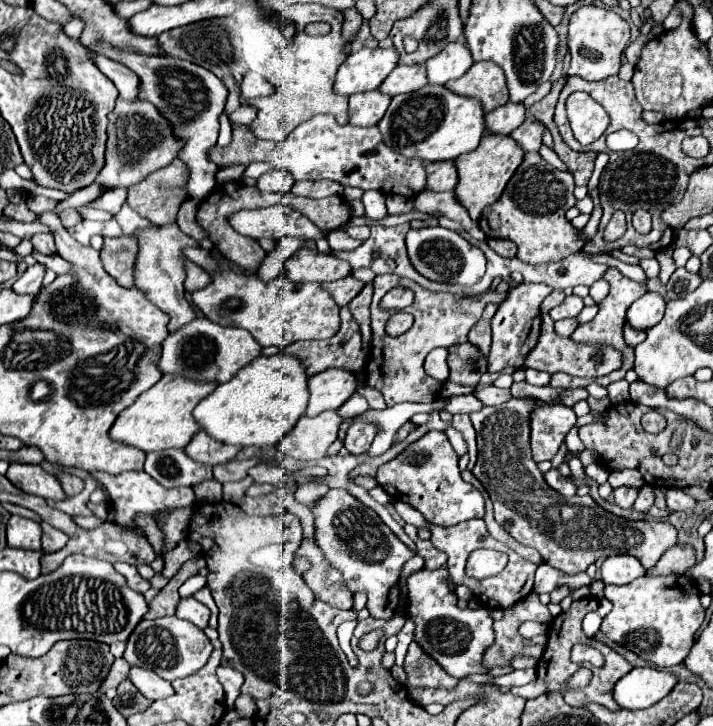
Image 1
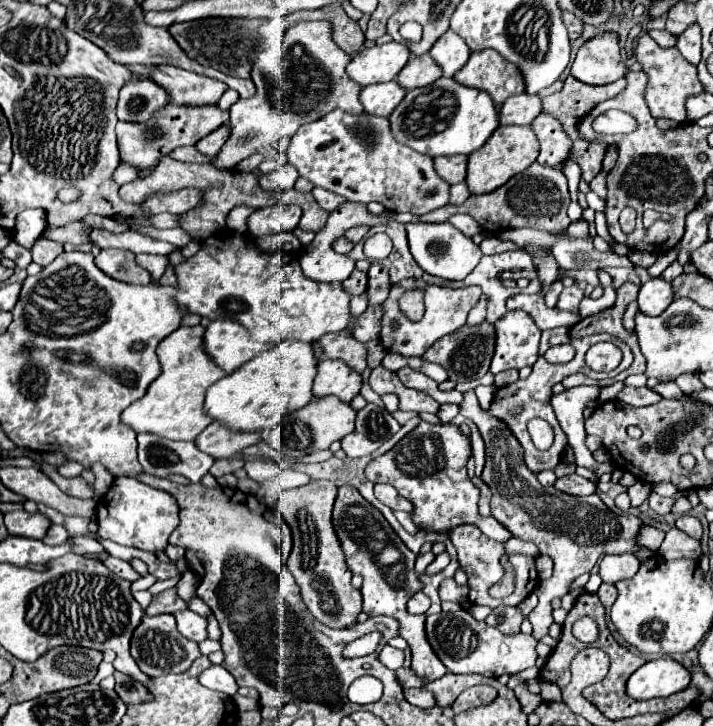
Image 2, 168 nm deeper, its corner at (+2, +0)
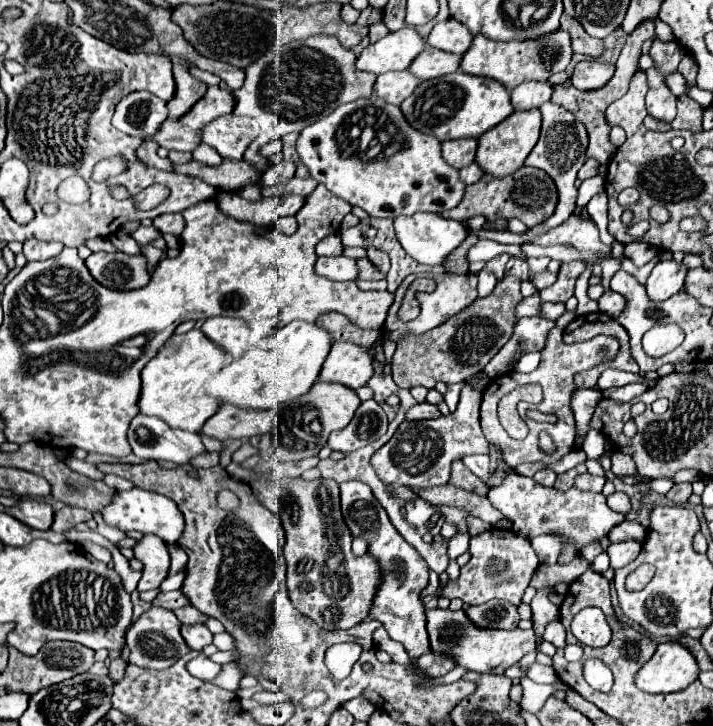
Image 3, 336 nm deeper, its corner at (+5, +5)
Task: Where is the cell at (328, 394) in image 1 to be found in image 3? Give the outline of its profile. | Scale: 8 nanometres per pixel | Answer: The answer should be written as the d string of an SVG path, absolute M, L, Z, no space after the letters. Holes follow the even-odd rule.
M335 342L331 346L331 352L321 368L321 374L319 374L319 380L323 382L339 382L351 390L357 390L359 386L363 386L371 376L373 376L373 366L371 366L373 358L367 354L367 348L361 348L361 346L355 346L351 342Z

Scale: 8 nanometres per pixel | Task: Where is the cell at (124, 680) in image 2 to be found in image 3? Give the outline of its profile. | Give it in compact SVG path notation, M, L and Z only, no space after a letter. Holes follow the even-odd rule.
M115 658L115 660L111 660L111 664L109 664L109 676L111 676L111 680L117 684L119 680L123 680L123 676L125 676L125 668L127 668L127 662L123 660L123 658Z

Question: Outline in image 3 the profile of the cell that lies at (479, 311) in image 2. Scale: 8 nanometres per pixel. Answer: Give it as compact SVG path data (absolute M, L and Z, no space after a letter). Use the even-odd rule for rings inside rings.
M481 272L481 274L479 274L479 286L477 286L477 290L479 290L479 298L489 296L489 294L493 292L495 284L497 284L497 280L495 280L495 276L493 276L493 274Z

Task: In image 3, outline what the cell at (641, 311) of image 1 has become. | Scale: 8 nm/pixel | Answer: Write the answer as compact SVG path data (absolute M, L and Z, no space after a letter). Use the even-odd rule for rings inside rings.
M665 260L659 262L645 284L647 296L653 302L663 302L667 298L671 298L673 294L677 294L683 288L683 280L685 280L687 268L683 264L677 264L675 260Z

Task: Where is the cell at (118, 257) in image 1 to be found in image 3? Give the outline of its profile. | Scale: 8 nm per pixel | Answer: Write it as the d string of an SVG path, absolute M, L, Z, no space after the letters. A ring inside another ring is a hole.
M93 252L85 264L99 284L113 290L135 290L149 282L147 260L143 254Z

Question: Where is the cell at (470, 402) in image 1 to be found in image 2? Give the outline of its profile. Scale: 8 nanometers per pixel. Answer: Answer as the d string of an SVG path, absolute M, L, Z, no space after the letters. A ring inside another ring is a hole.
M440 405L440 409L436 411L436 417L440 419L440 423L450 423L456 415L458 415L458 405Z

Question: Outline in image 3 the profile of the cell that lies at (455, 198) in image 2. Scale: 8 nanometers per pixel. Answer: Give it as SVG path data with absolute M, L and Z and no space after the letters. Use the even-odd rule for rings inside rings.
M473 162L471 166L467 166L467 168L459 170L459 178L461 178L465 184L475 184L481 176L483 176L483 172L479 170L479 166L477 166L475 162Z

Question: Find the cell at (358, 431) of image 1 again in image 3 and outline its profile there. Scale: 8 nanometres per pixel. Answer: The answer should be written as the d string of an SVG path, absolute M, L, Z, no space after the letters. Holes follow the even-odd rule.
M365 400L357 408L353 420L349 422L347 428L331 432L329 436L329 446L331 450L339 452L353 452L359 450L377 438L381 438L387 432L387 414L375 400Z

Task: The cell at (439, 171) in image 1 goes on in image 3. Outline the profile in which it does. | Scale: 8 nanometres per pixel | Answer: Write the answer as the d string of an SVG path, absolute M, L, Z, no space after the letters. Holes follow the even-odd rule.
M473 138L447 140L441 146L443 160L447 160L447 164L455 166L457 170L465 168L467 164L471 164L475 160L475 150L477 150L477 140L473 140Z

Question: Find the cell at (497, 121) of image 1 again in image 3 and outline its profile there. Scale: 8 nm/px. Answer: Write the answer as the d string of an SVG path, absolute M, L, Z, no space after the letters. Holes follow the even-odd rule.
M523 82L511 90L511 104L515 110L533 110L551 98L553 88L547 82Z

